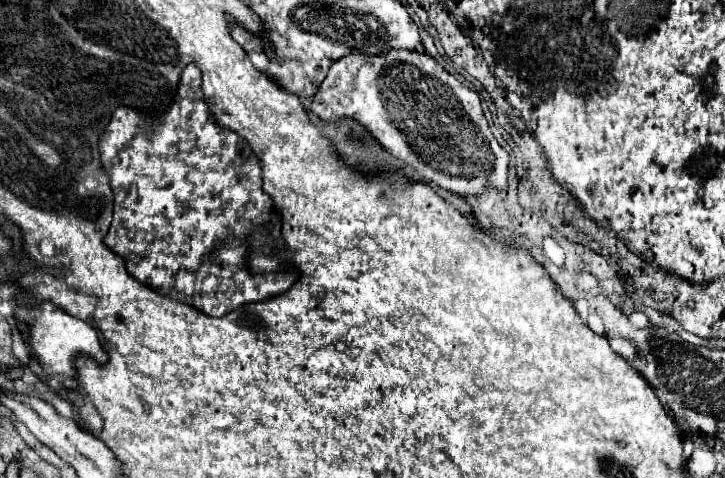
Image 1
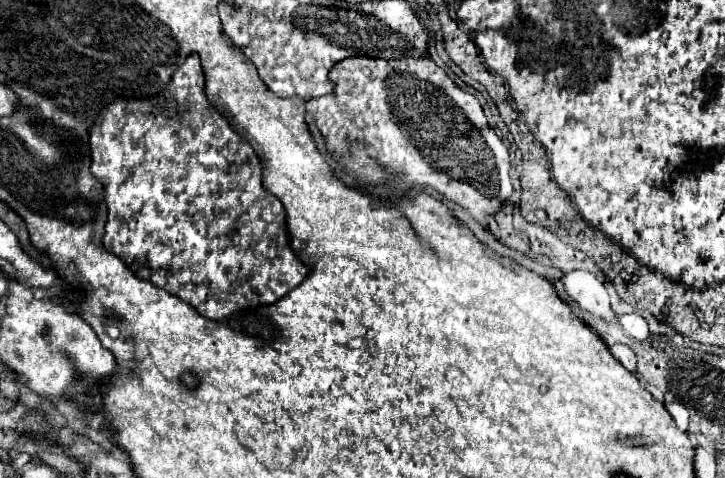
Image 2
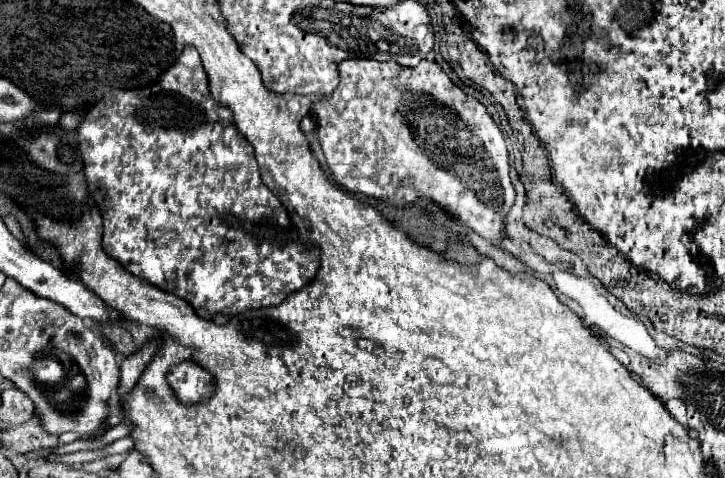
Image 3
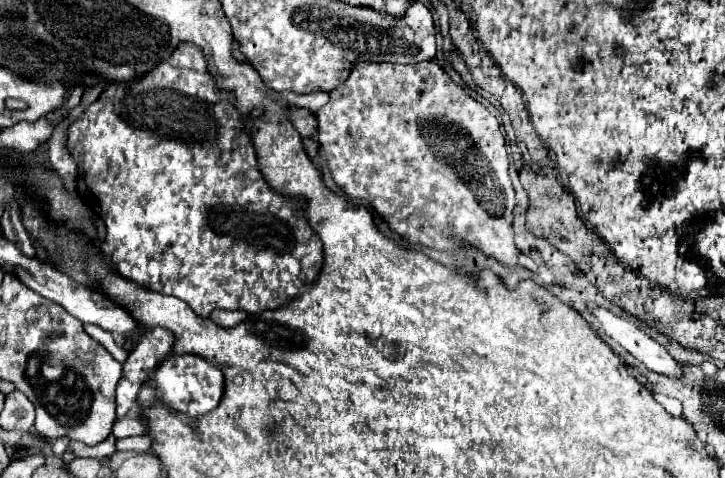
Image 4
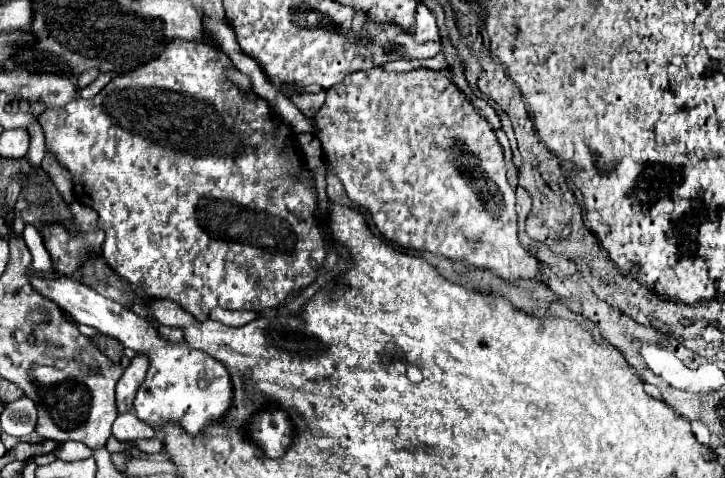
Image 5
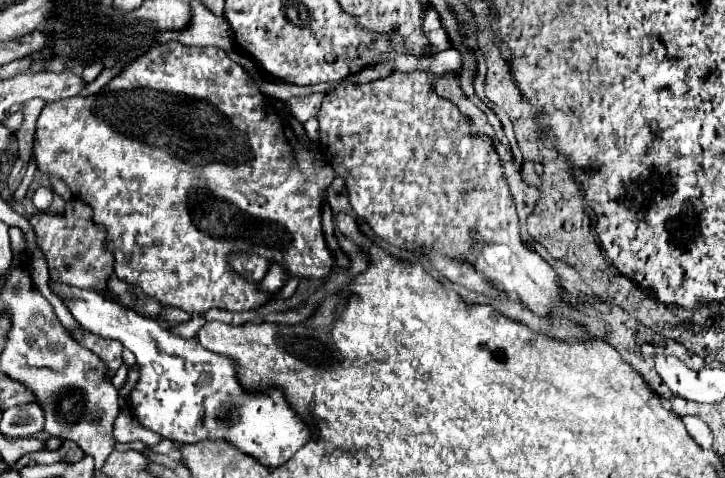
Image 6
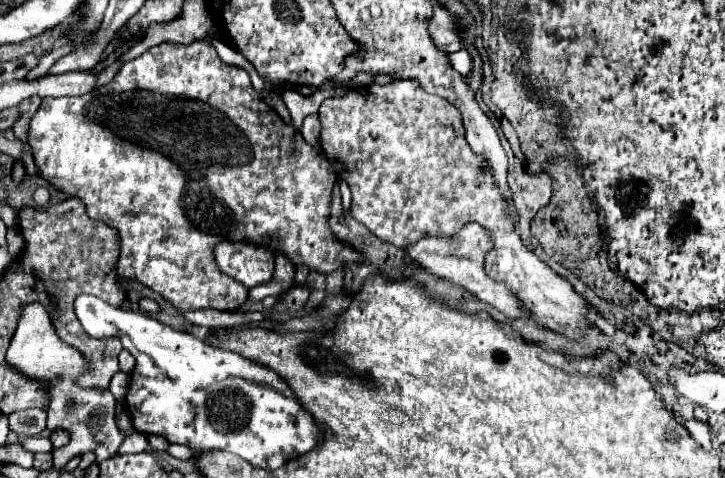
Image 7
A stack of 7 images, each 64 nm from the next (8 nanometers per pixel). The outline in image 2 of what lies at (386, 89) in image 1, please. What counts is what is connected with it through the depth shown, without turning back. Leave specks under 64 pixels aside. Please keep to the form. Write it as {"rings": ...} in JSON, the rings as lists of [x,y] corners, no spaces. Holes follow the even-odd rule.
{"rings":[[[368,56],[348,58],[330,72],[336,84],[332,94],[306,102],[306,112],[316,120],[326,150],[338,158],[344,172],[362,190],[390,188],[406,196],[412,188],[434,188],[446,200],[462,206],[482,228],[488,230],[486,216],[492,216],[512,196],[510,154],[502,138],[488,124],[480,102],[460,90],[432,58],[420,60],[378,60]]]}

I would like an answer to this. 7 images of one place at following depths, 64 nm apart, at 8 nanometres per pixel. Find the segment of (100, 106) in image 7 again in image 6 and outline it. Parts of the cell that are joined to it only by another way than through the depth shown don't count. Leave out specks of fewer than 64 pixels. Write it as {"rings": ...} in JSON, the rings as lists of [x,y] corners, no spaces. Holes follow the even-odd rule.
{"rings":[[[166,42],[160,46],[154,46],[148,54],[134,60],[130,66],[126,66],[106,88],[102,88],[98,94],[92,96],[74,96],[66,100],[56,100],[44,106],[36,120],[36,132],[34,132],[34,160],[38,164],[38,170],[56,176],[66,182],[72,194],[82,198],[94,212],[94,220],[104,224],[108,228],[108,248],[114,252],[114,272],[120,280],[140,286],[146,294],[156,296],[162,304],[176,306],[180,310],[186,310],[192,314],[190,322],[184,322],[182,326],[172,326],[177,336],[194,338],[198,328],[204,326],[202,314],[210,308],[222,308],[222,310],[252,310],[260,304],[264,304],[270,294],[264,294],[256,288],[254,282],[244,280],[236,272],[232,272],[224,260],[224,256],[236,248],[244,252],[256,252],[270,262],[284,264],[292,276],[302,278],[326,278],[334,266],[334,256],[326,244],[324,232],[322,232],[322,206],[326,202],[326,192],[336,178],[336,172],[324,162],[318,160],[314,150],[300,144],[294,130],[284,122],[274,102],[264,96],[256,84],[246,76],[246,70],[232,62],[224,50],[212,48],[212,46],[184,46],[180,42]]]}

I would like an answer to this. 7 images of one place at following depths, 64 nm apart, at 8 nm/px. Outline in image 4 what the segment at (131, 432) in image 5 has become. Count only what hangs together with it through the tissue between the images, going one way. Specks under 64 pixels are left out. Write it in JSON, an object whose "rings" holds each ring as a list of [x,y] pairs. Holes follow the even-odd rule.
{"rings":[[[124,416],[124,418],[118,418],[114,422],[114,430],[112,434],[116,438],[126,438],[126,436],[142,436],[142,434],[148,434],[148,428],[144,422],[136,420],[136,418],[130,418],[130,416]]]}

